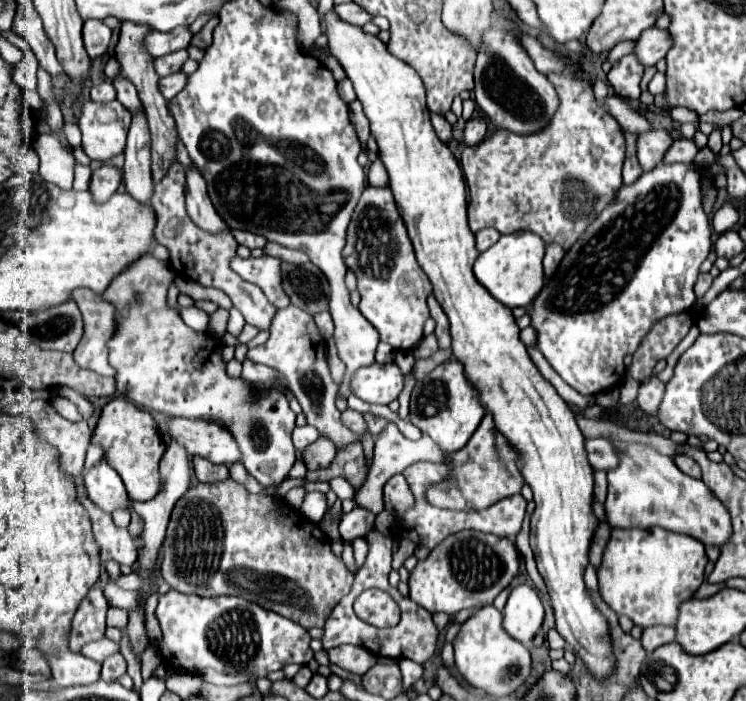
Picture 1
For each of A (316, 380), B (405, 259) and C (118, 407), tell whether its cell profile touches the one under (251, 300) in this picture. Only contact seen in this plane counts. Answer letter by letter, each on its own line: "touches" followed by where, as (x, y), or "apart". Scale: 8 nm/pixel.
A: touches (272, 320)
B: apart
C: apart

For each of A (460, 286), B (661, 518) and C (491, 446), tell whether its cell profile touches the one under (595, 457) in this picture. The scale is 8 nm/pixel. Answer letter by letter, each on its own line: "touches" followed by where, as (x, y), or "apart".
A: touches (586, 456)
B: touches (618, 455)
C: apart

